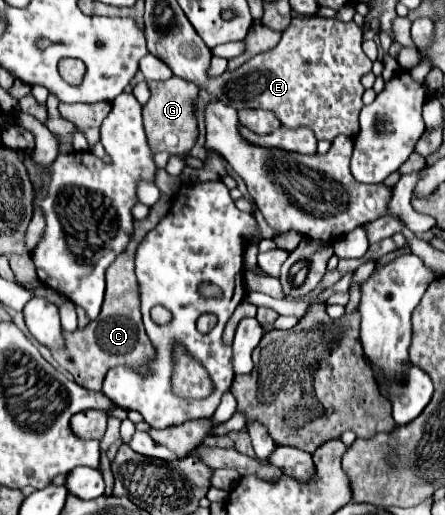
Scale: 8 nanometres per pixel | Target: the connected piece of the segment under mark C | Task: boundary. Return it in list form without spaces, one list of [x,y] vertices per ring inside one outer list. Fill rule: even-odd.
[[[161,193],[159,201],[151,207],[149,217],[133,223],[135,231],[131,235],[131,241],[127,243],[125,251],[119,253],[117,259],[113,261],[113,265],[107,269],[107,291],[105,291],[105,301],[103,301],[99,317],[95,321],[91,321],[87,327],[77,329],[73,333],[63,331],[63,337],[65,337],[63,349],[51,351],[53,359],[75,377],[75,383],[79,383],[85,389],[101,391],[101,383],[105,379],[105,373],[113,367],[127,365],[127,367],[143,373],[147,363],[151,359],[155,359],[155,347],[149,341],[149,337],[145,335],[145,329],[141,323],[139,285],[137,285],[135,271],[133,271],[135,269],[133,255],[135,255],[139,241],[159,223],[161,215],[167,213],[167,209],[169,209],[169,197],[165,193]]]

